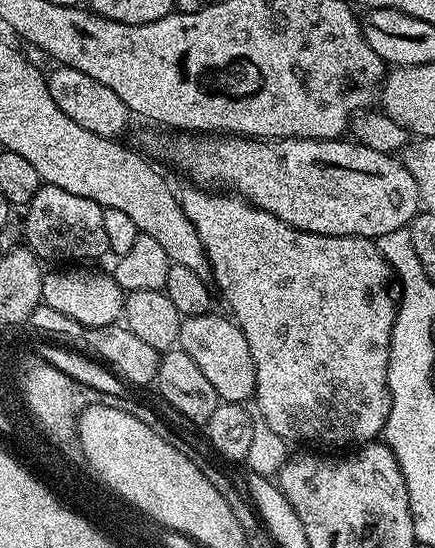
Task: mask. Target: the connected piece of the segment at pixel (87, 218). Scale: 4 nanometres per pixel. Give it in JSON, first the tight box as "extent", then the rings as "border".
{"extent":[24,184,109,264],"border":[[[42,184],[24,214],[24,241],[42,263],[89,264],[92,258],[109,254],[107,231],[103,228],[103,208],[95,200],[87,200],[87,196],[75,196],[75,192],[63,192],[63,188]]]}

